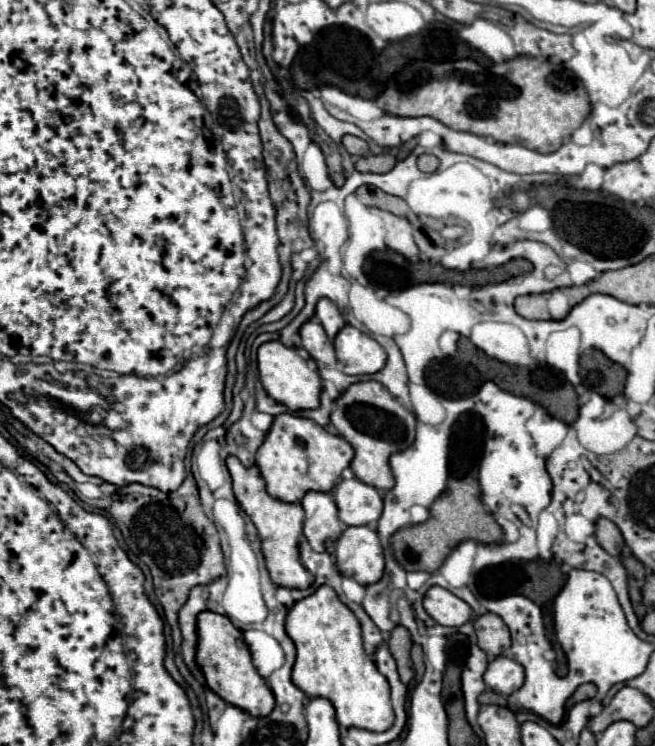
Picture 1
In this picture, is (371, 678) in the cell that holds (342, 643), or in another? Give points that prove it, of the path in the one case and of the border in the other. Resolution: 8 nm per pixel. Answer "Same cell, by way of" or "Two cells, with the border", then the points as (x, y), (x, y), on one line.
Same cell, by way of (359, 680)

